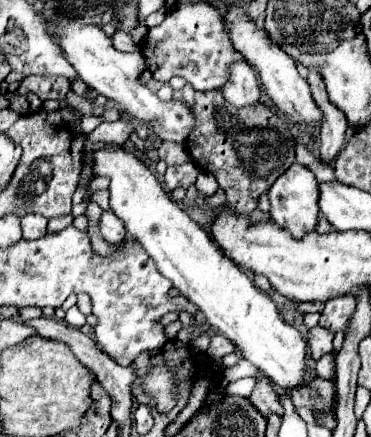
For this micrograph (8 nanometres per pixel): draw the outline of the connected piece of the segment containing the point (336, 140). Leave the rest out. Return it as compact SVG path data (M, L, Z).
M308 72L308 84L312 90L312 98L318 104L320 112L324 114L324 124L320 126L320 158L324 162L332 162L334 156L340 152L340 148L346 142L348 134L348 120L346 114L340 112L334 104L330 104L324 82L320 80L318 72Z

